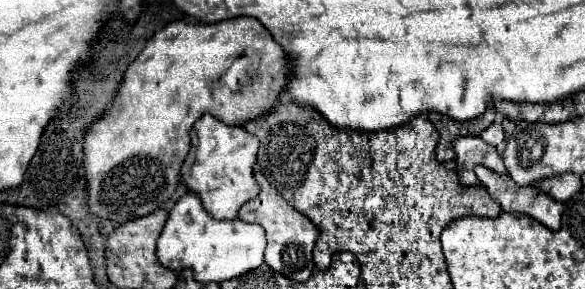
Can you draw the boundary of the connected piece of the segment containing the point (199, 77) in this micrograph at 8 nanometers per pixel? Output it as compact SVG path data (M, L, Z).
M241 16L241 18L231 18L231 20L223 20L217 24L201 24L201 22L187 22L187 20L175 20L171 24L167 24L165 28L157 30L145 44L145 48L141 50L141 54L129 64L129 68L125 70L123 82L117 88L117 94L113 98L113 104L109 110L105 110L97 120L93 120L87 126L87 132L83 136L83 166L85 166L85 180L87 180L87 208L93 216L99 216L103 220L111 220L115 224L123 224L141 216L147 216L151 212L155 212L161 204L165 204L177 190L179 184L179 172L181 172L181 164L185 162L185 156L189 152L189 132L193 128L193 124L205 114L213 114L216 118L229 125L245 125L251 118L257 118L261 114L265 114L269 108L273 108L279 100L279 94L283 92L283 86L287 82L289 76L289 60L283 52L283 48L271 38L271 34L265 30L263 24L259 24L253 18Z

